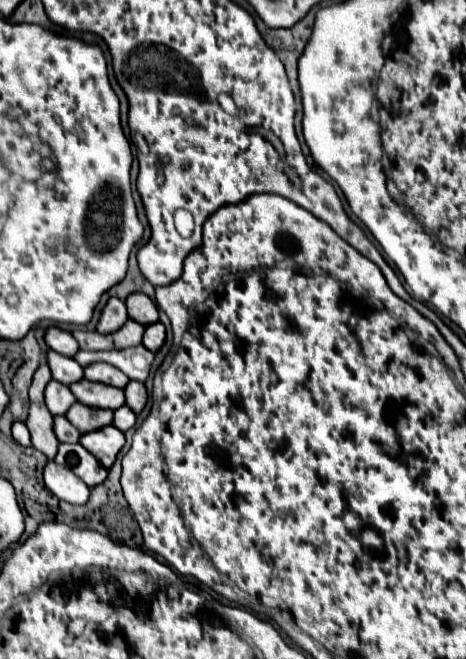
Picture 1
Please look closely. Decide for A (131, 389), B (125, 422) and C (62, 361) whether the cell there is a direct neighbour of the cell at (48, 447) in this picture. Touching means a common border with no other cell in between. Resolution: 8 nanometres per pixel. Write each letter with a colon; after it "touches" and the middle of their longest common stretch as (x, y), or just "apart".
A: apart
B: apart
C: touches (49, 368)

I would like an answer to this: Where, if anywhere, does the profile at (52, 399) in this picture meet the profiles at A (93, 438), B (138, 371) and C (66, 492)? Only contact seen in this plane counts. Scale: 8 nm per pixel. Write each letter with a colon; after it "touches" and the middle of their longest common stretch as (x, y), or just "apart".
A: apart
B: apart
C: apart

